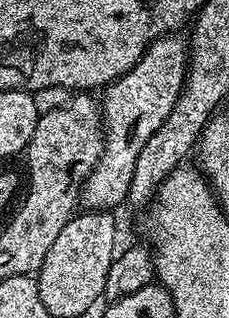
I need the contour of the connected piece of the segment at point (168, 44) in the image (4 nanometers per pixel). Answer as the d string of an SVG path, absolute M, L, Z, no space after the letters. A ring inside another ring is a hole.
M168 34L159 37L159 39L153 41L148 48L143 51L143 56L140 60L134 64L128 72L121 74L111 84L107 85L106 88L102 89L101 92L101 111L103 113L103 157L97 162L97 166L91 173L88 174L86 180L83 182L83 190L81 193L81 204L84 209L87 210L115 210L115 207L119 203L123 204L127 199L127 191L130 188L130 182L133 178L134 167L137 163L137 156L141 152L141 148L145 146L145 142L149 138L153 137L153 134L157 133L160 129L161 124L165 122L165 118L169 116L169 112L173 110L174 103L177 102L178 94L183 86L183 77L187 73L187 61L188 61L188 49L185 47L184 41L178 40L178 35Z

